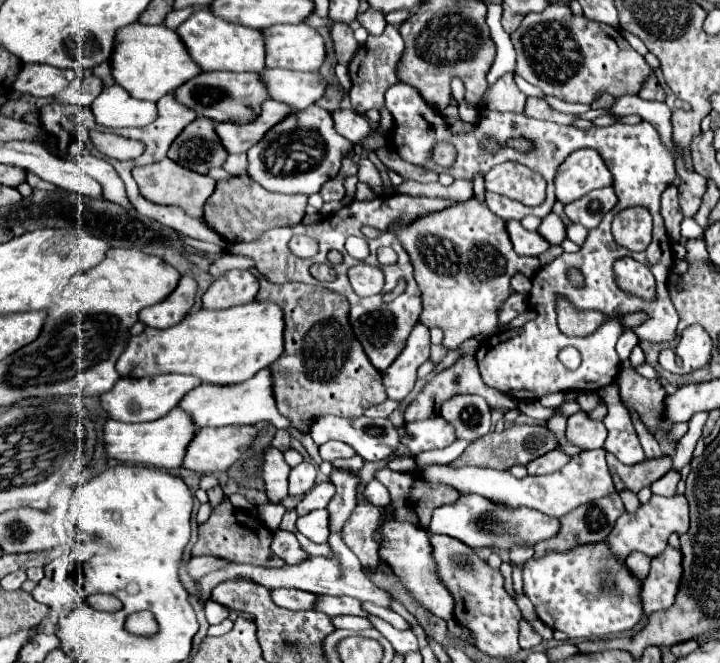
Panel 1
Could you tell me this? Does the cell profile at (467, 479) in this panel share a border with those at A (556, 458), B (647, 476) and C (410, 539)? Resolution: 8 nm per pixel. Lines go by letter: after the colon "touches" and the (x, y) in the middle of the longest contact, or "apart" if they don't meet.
A: touches (550, 472)
B: touches (609, 472)
C: apart

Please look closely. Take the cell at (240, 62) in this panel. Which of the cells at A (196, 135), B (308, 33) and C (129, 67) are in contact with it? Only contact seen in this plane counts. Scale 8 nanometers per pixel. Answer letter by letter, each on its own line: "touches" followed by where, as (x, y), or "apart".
A: apart
B: touches (264, 47)
C: touches (189, 52)

